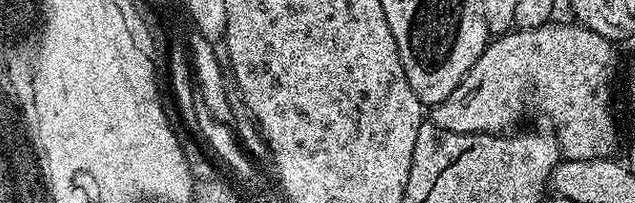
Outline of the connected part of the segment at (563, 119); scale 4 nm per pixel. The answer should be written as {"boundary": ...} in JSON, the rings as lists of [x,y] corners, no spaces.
{"boundary":[[[549,22],[543,24],[541,28],[534,30],[513,30],[505,32],[502,36],[497,36],[484,48],[484,52],[478,58],[478,62],[474,62],[474,66],[470,66],[470,70],[462,78],[462,82],[458,82],[458,86],[454,86],[454,90],[450,90],[450,98],[446,98],[442,102],[431,105],[430,120],[437,128],[442,130],[450,130],[458,134],[470,134],[471,132],[490,132],[493,134],[504,134],[509,130],[515,129],[519,120],[524,120],[527,116],[545,116],[549,120],[551,131],[556,133],[556,140],[560,144],[560,151],[569,160],[602,160],[613,155],[612,152],[616,148],[616,120],[612,117],[612,83],[616,80],[616,48],[617,45],[611,40],[602,38],[602,34],[594,34],[594,30],[585,28],[584,25],[575,22],[569,24],[556,24],[557,22]]]}

